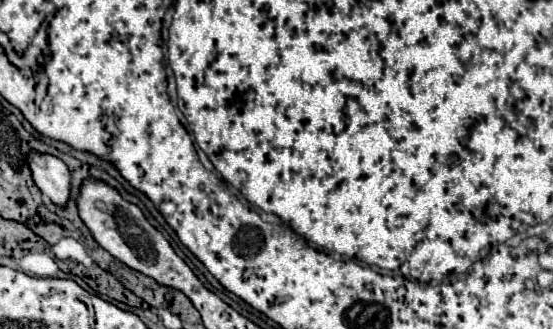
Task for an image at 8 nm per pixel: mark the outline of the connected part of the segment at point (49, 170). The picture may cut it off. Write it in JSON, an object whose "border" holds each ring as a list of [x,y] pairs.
{"border":[[[37,151],[29,153],[27,163],[31,167],[33,181],[41,189],[41,193],[47,195],[55,205],[65,207],[71,191],[71,175],[67,165],[53,155],[43,155]]]}

